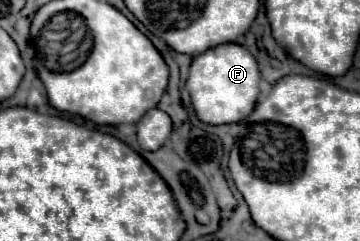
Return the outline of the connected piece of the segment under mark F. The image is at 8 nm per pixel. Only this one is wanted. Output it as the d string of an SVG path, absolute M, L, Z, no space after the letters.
M226 43L194 57L190 75L186 79L186 89L192 97L192 105L200 121L210 125L224 125L244 121L252 113L260 93L258 83L260 69L250 51L238 43Z

